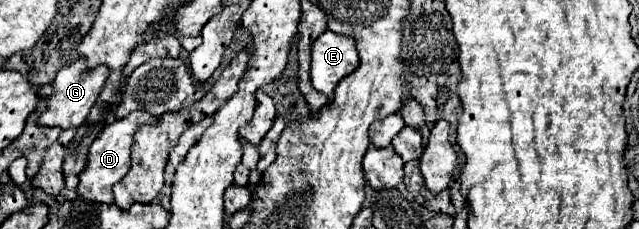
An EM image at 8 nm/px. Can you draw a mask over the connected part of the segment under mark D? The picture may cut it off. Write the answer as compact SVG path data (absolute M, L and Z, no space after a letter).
M133 111L129 117L125 119L117 119L115 123L107 125L97 139L93 141L93 145L89 147L89 161L87 167L81 171L79 175L79 197L83 201L93 201L93 203L113 203L112 188L116 183L120 182L129 172L131 166L131 147L133 147L133 135L135 129L139 129L139 125L145 123L159 123L157 117L151 117L149 113L143 111Z

